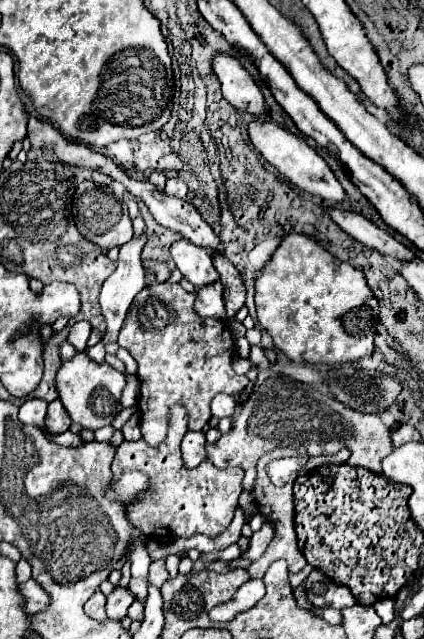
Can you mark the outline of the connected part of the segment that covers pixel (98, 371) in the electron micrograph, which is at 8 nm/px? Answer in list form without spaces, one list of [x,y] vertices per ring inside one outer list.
[[[77,351],[71,359],[63,359],[55,377],[55,387],[59,393],[59,401],[67,409],[73,423],[83,429],[101,429],[113,421],[113,417],[121,411],[121,391],[125,387],[125,375],[113,369],[107,363],[95,363],[87,357],[85,351]]]

